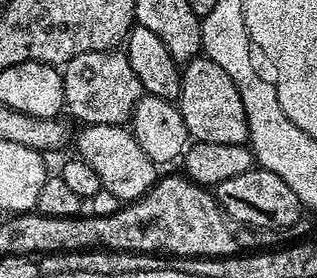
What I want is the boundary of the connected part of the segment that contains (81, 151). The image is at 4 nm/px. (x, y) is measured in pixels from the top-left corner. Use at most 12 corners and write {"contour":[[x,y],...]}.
{"contour":[[87,125],[76,156],[123,203],[159,180],[125,125]]}

